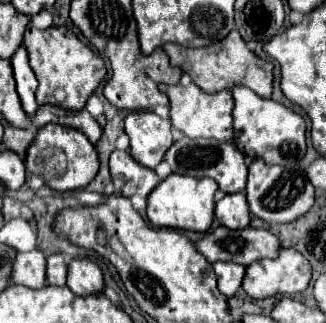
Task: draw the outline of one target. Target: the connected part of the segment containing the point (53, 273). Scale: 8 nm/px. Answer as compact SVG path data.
M53 254L47 258L47 284L65 286L67 278L67 262L61 254Z

